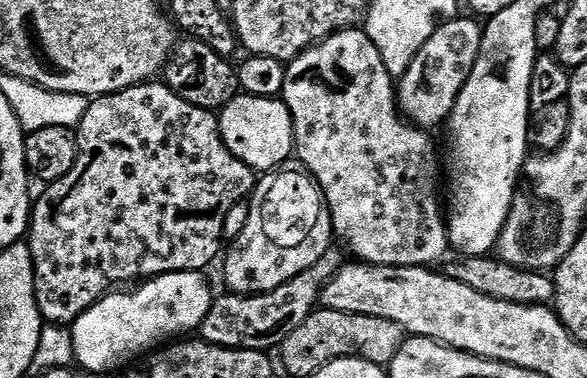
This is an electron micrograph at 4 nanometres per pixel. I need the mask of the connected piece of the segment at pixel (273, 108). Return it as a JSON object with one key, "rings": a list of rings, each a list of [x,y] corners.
{"rings":[[[239,94],[236,100],[222,105],[218,113],[219,133],[225,146],[241,162],[259,174],[282,169],[295,151],[295,127],[291,111],[282,99]]]}

